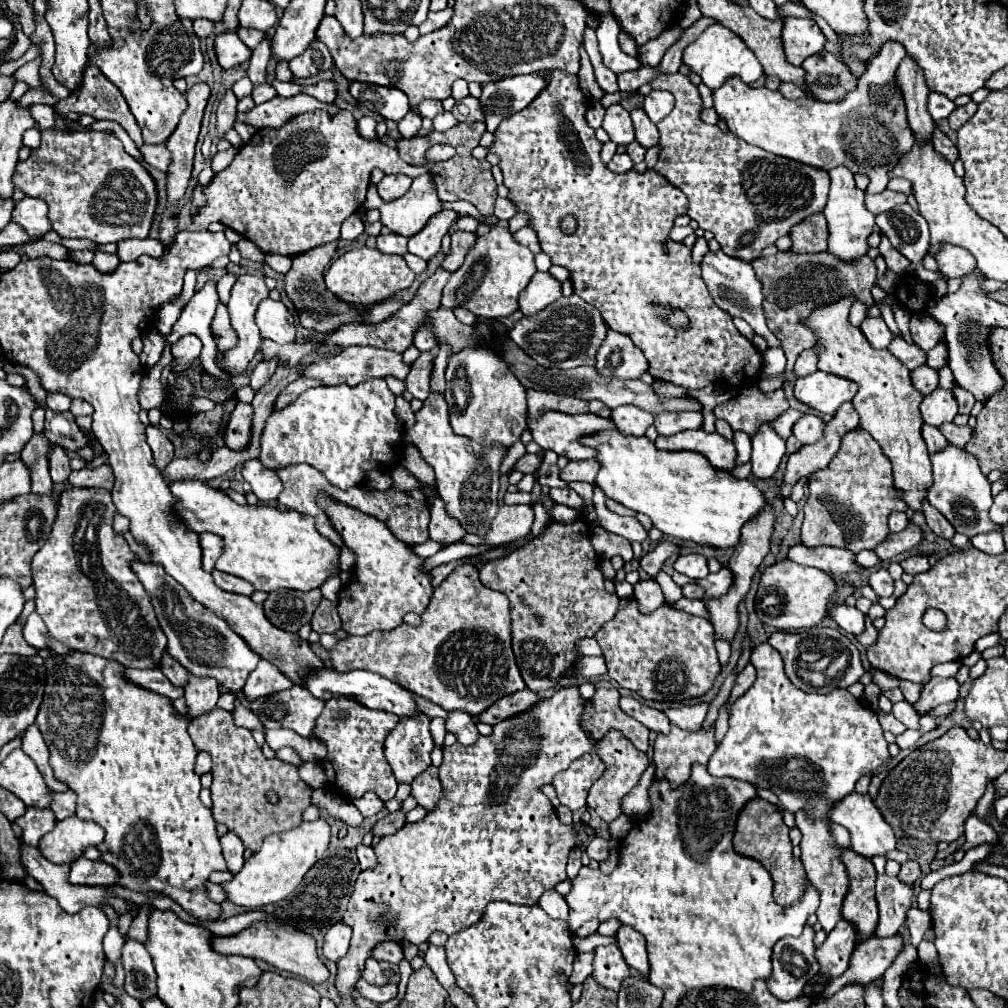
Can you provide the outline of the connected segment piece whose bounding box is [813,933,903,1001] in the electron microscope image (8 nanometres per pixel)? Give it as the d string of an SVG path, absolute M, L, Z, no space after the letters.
M899 933L895 937L875 937L873 935L867 941L861 941L851 957L847 975L843 973L843 977L829 981L829 985L823 989L823 995L813 997L813 1001L833 997L843 985L847 985L847 981L873 983L895 961L901 949L903 949L903 937Z

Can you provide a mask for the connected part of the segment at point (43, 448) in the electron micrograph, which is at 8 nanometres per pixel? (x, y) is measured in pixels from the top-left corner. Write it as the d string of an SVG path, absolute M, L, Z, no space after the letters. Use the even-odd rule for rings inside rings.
M35 433L31 441L25 445L21 459L31 469L31 491L39 495L53 495L53 481L49 475L49 453L53 443L43 435Z

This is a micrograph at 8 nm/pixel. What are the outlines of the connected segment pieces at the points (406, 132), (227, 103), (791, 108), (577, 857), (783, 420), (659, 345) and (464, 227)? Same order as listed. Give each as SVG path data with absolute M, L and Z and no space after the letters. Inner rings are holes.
M409 111L409 113L399 121L399 133L401 133L403 137L415 137L415 135L419 135L419 131L421 131L421 117Z
M227 91L217 107L217 139L219 139L217 147L231 147L231 143L225 139L225 133L233 129L237 117L235 107L237 107L237 97L233 95L233 91Z
M885 41L885 45L881 45L879 53L875 55L875 59L869 63L869 69L865 71L865 75L859 79L857 89L847 93L847 97L843 101L831 101L831 103L823 103L817 101L813 97L801 97L797 101L785 99L779 91L769 91L767 87L749 87L747 83L743 83L739 77L729 77L721 87L713 89L713 107L719 115L719 119L723 119L727 123L727 129L731 133L735 133L737 137L741 137L743 141L757 145L769 153L787 157L787 159L795 159L799 163L807 163L819 169L833 169L835 165L847 165L853 173L865 173L869 175L871 183L867 187L869 195L875 193L883 193L887 189L889 183L889 169L897 163L897 159L907 153L907 149L911 149L913 145L913 135L909 131L907 119L905 119L905 107L901 103L899 97L893 97L889 101L889 105L885 109L875 109L869 101L869 85L885 85L893 79L899 61L905 57L905 47L899 41Z
M575 847L571 853L569 853L569 863L567 863L567 877L573 879L581 869L581 849Z
M789 407L781 417L777 417L777 419L775 419L775 427L779 429L779 435L781 435L783 439L787 439L787 437L791 435L791 429L793 429L795 421L799 421L803 415L805 415L805 413L801 413L801 411L797 411L797 409L791 409L791 407Z
M559 69L543 71L541 75L547 75L545 89L523 111L501 121L495 131L495 141L489 147L489 153L499 157L499 167L503 171L505 185L509 187L509 199L517 203L519 211L527 211L531 215L529 225L539 233L541 249L551 257L553 265L561 265L571 271L575 293L599 309L609 329L629 335L631 341L643 349L649 361L649 373L655 379L671 381L689 389L699 389L713 381L723 381L733 387L757 383L757 375L763 365L761 353L739 333L727 311L715 305L701 277L699 265L691 261L691 249L669 239L673 219L687 213L687 197L683 197L679 189L653 169L643 175L635 169L627 175L611 173L599 159L601 143L585 121L589 101L579 87L579 77ZM569 215L577 221L577 229L573 233L565 233L561 229L563 219ZM651 301L683 309L691 321L691 329L675 331L661 323L661 319L651 313Z
M465 215L465 217L459 217L457 221L455 221L455 225L453 225L453 231L475 231L477 229L477 225L479 225L479 221L475 219L475 217L469 217L469 215Z

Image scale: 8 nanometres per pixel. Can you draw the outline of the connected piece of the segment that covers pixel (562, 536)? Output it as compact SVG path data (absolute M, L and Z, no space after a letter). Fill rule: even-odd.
M549 517L541 535L531 539L521 549L501 559L487 561L485 565L479 567L483 585L505 593L511 603L513 651L517 657L521 677L527 683L527 689L535 693L555 687L555 683L565 675L565 669L573 665L573 661L579 657L575 653L575 643L583 637L593 637L617 613L619 597L603 589L603 573L599 569L599 555L595 553L589 541L589 535L591 535L591 525L585 519L559 523L553 517Z

